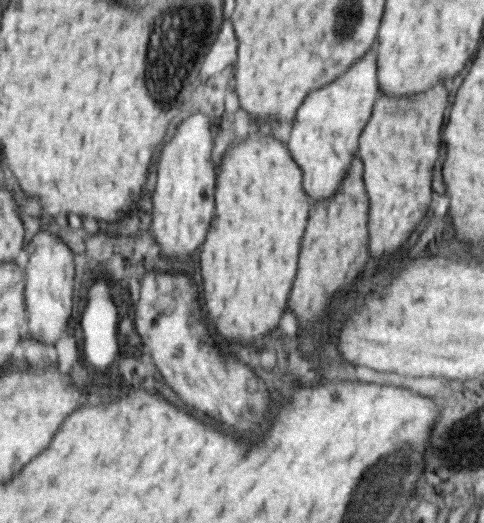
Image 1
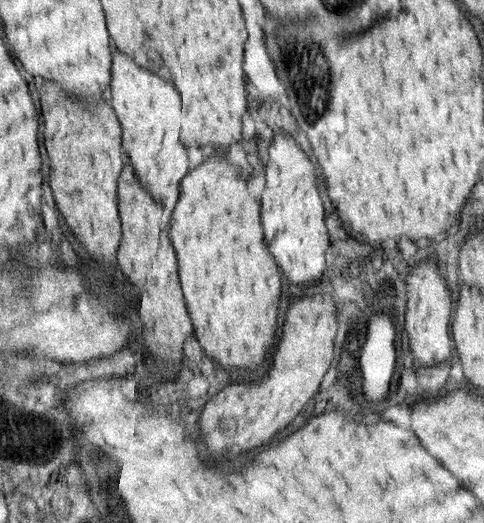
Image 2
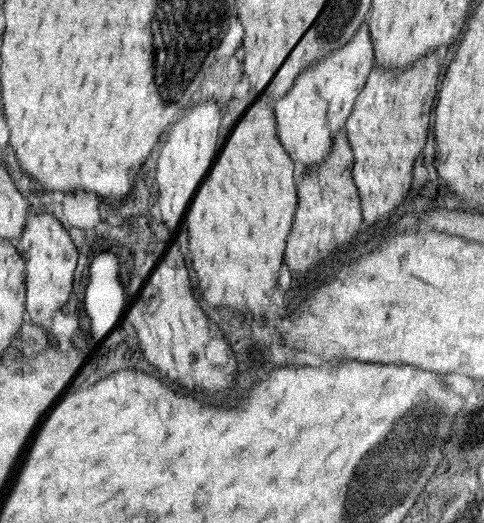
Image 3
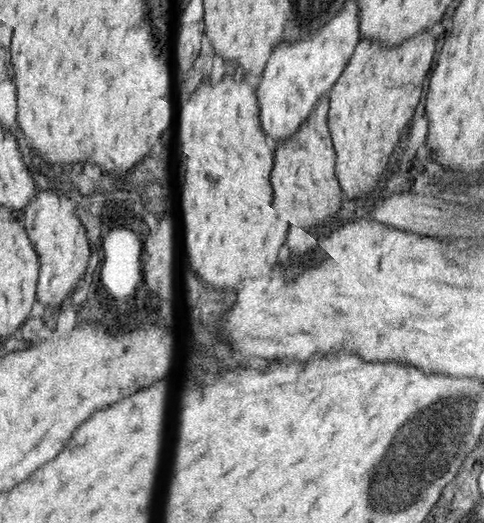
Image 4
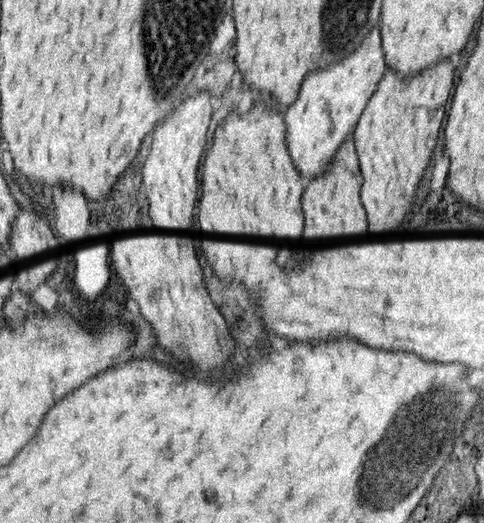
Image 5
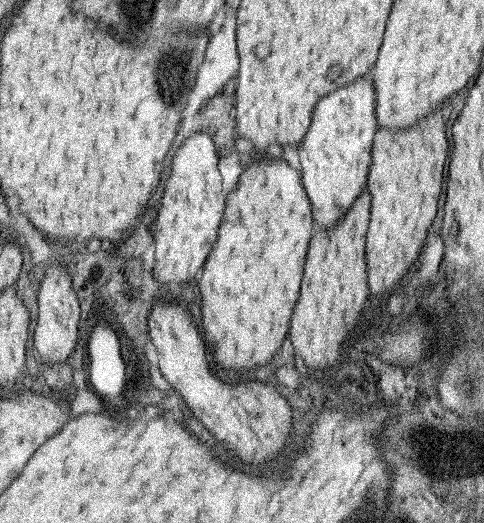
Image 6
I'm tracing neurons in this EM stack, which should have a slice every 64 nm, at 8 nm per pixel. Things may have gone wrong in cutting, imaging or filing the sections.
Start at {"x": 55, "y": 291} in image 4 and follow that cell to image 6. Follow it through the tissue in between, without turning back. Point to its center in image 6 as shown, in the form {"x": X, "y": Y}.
{"x": 56, "y": 335}

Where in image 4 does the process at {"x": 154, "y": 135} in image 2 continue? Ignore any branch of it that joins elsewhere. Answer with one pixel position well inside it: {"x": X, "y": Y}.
{"x": 300, "y": 73}

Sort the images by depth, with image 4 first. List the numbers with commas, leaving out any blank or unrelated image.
4, 5, 3, 1, 2, 6

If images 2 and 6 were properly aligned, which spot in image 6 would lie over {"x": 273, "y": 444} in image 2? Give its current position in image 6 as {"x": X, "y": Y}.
{"x": 207, "y": 432}

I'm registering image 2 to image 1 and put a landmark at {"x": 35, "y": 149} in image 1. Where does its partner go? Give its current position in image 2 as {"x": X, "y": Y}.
{"x": 445, "y": 161}

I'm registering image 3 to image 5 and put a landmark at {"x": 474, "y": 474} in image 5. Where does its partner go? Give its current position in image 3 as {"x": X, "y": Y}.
{"x": 471, "y": 478}

